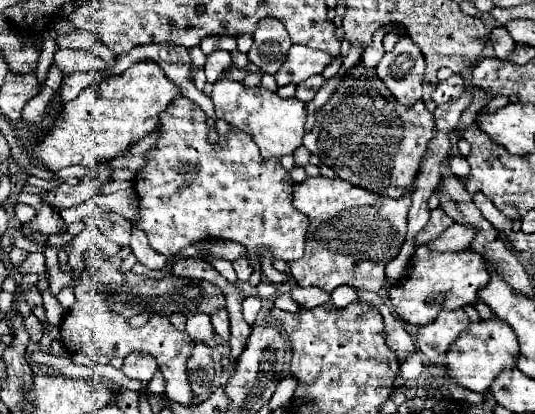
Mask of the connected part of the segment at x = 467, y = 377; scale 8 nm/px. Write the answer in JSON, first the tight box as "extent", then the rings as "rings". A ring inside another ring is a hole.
{"extent":[443,320,519,392],"rings":[[[501,320],[471,322],[469,332],[465,332],[465,336],[459,336],[457,344],[453,344],[453,348],[449,348],[449,352],[443,360],[443,366],[447,370],[447,378],[453,384],[463,386],[473,392],[485,392],[501,370],[515,366],[517,350],[519,350],[519,346],[517,346],[517,338],[515,338],[513,330],[509,330],[507,324],[503,324]]]}

